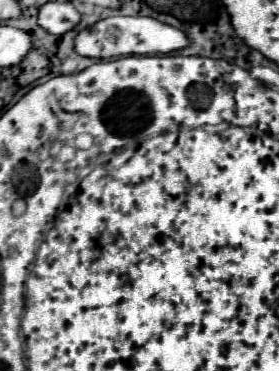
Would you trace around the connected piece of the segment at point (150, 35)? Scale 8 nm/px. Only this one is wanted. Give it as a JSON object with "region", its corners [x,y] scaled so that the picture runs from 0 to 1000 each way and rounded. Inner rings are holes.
{"region":[[[398,43],[341,59],[269,97],[269,140],[319,156],[419,156],[462,146],[606,146],[670,124],[670,97],[606,65],[534,43]]]}

